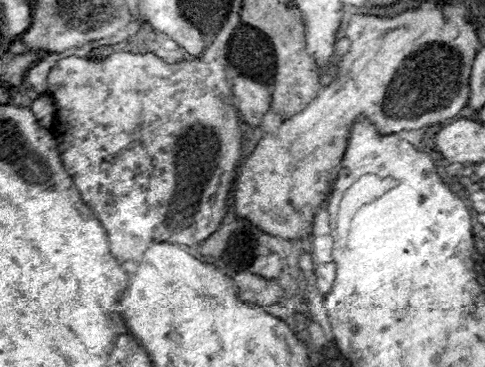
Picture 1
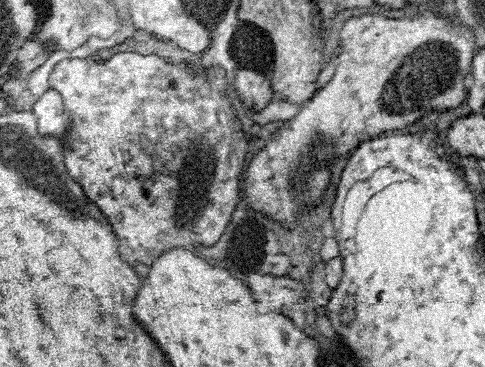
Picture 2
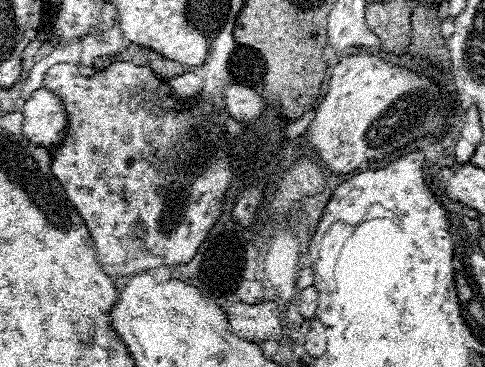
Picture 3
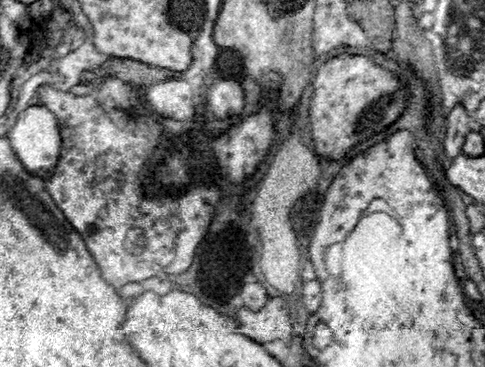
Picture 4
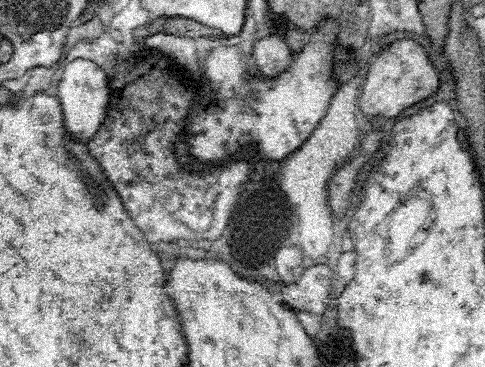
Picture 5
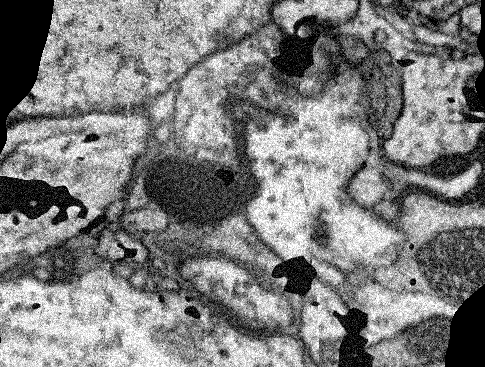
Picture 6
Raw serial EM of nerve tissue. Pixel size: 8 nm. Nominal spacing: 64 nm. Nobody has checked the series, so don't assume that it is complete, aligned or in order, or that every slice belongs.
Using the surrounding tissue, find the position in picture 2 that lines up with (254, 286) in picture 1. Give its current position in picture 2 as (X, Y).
(260, 284)

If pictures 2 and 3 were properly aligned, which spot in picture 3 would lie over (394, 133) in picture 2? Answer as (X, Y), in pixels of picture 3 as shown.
(380, 169)

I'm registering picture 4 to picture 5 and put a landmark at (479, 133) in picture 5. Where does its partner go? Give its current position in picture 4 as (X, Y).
(437, 151)

